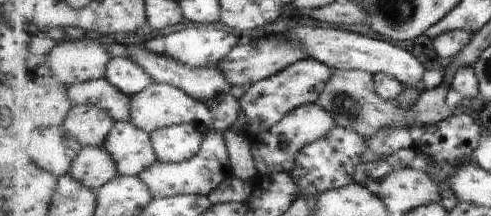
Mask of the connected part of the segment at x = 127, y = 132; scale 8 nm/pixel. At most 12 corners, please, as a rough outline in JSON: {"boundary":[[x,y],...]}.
{"boundary":[[117,122],[105,147],[120,175],[159,162],[151,133]]}

